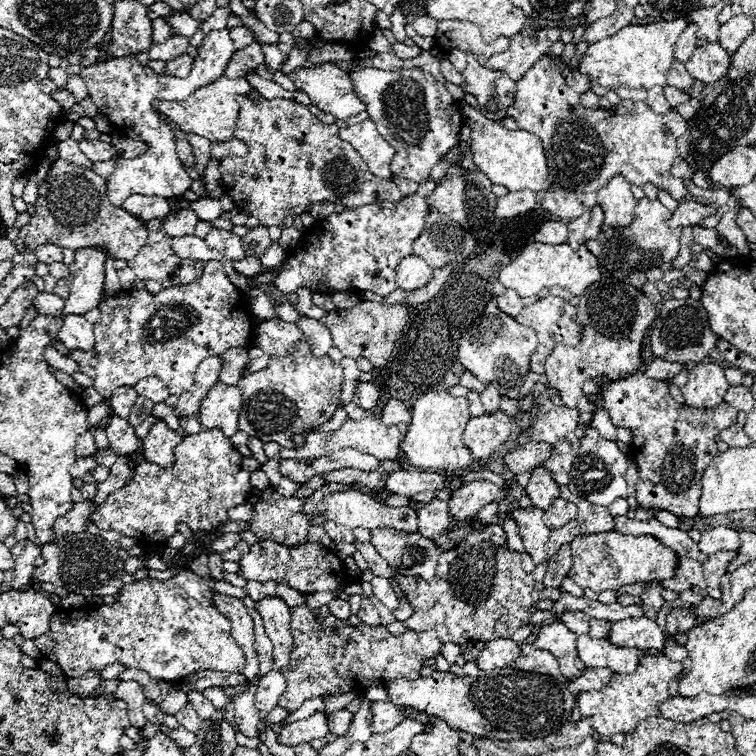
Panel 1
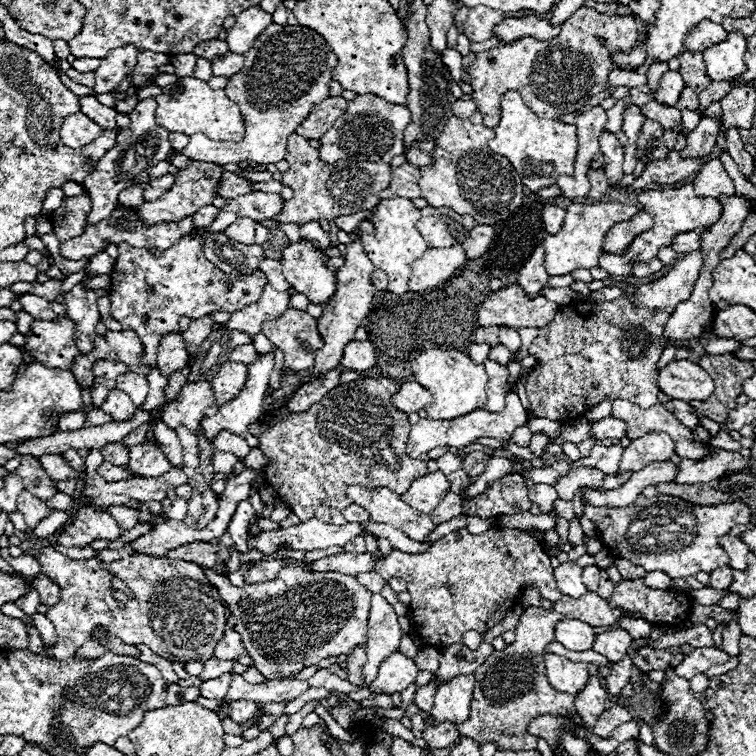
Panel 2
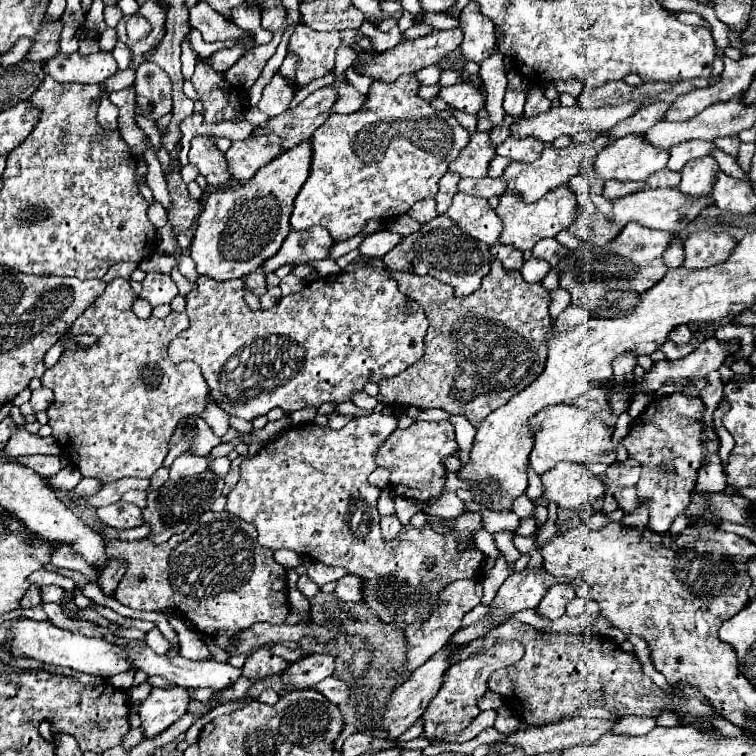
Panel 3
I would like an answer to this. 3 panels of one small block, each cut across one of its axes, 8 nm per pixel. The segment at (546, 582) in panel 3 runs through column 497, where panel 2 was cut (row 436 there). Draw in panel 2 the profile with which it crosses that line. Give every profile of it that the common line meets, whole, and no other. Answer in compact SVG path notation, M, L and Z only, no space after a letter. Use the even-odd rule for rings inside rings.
M604 418L604 420L598 420L594 426L592 426L592 434L594 438L622 438L626 436L626 422L622 422L620 418Z

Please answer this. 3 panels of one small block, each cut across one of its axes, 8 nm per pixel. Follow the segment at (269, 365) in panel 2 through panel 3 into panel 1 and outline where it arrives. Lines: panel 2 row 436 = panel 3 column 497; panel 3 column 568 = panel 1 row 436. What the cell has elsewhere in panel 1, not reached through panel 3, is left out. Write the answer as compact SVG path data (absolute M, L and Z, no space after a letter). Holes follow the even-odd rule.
M202 430L186 436L174 448L174 454L176 464L170 470L142 462L130 484L106 498L92 516L92 524L100 530L116 530L140 542L162 544L176 534L178 522L188 524L194 534L208 534L220 524L230 522L228 510L246 504L252 490L250 471L242 467L242 456L232 448L232 442L222 430Z

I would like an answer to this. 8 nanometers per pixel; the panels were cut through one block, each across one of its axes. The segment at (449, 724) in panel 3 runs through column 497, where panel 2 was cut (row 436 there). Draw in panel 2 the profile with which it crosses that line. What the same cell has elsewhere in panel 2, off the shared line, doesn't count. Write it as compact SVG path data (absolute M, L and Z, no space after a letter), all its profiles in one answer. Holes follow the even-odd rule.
M650 432L644 438L634 440L626 448L626 454L622 456L618 472L624 472L624 470L638 472L644 466L648 466L650 462L670 460L672 456L674 456L672 438L668 438L668 434L662 434L662 432Z

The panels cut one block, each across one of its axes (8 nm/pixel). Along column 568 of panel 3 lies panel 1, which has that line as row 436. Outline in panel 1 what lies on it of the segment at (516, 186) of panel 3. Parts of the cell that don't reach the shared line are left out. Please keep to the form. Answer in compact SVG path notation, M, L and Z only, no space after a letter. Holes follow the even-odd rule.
M158 420L148 436L144 438L144 458L146 462L158 464L162 468L174 466L174 448L182 442L182 438L166 426L166 422Z

